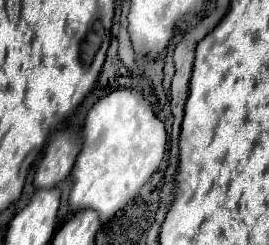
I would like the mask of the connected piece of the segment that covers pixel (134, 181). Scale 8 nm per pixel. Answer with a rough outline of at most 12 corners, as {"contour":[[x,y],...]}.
{"contour":[[140,90],[86,116],[70,208],[110,220],[158,170],[164,124]]}

